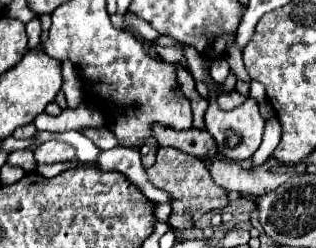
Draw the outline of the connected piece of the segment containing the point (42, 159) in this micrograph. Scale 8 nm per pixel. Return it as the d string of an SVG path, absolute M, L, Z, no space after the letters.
M47 141L35 149L37 163L63 163L75 159L75 149L63 141Z

